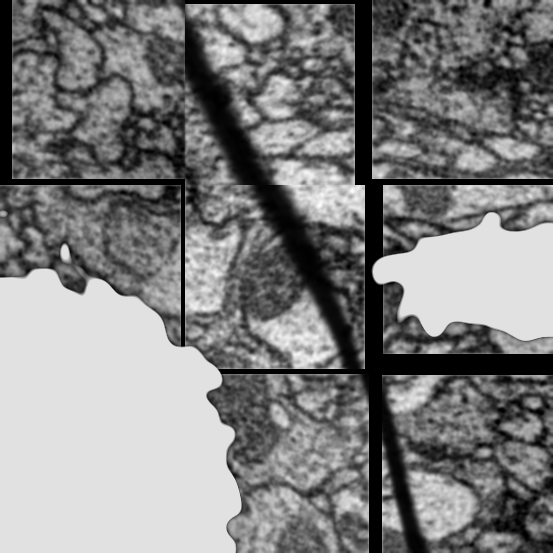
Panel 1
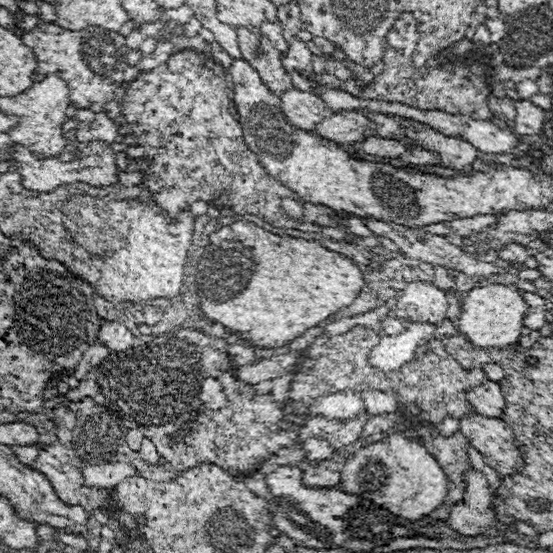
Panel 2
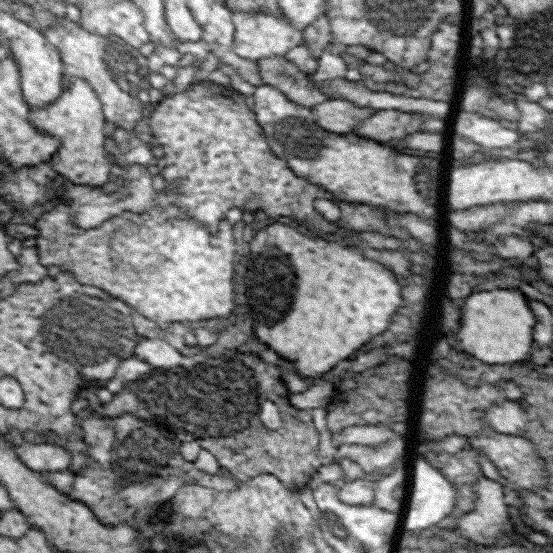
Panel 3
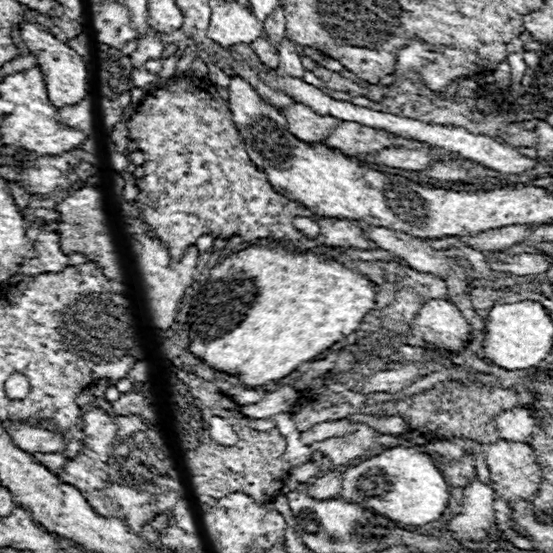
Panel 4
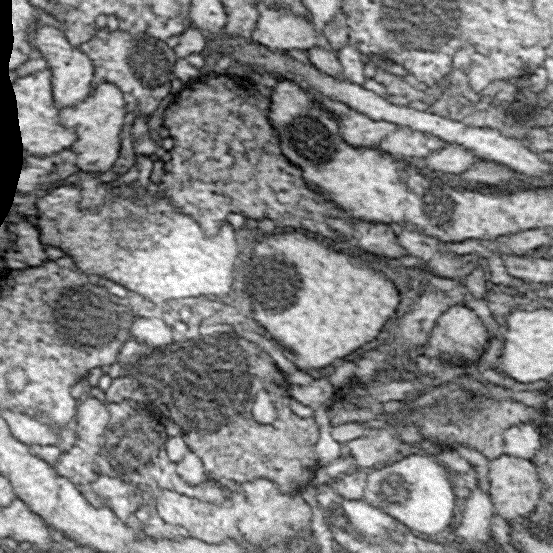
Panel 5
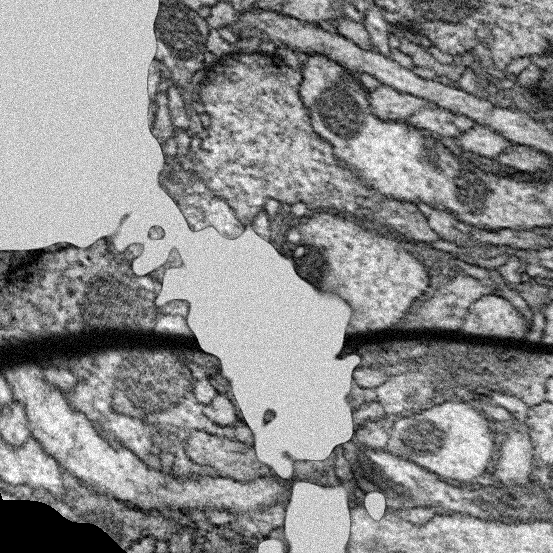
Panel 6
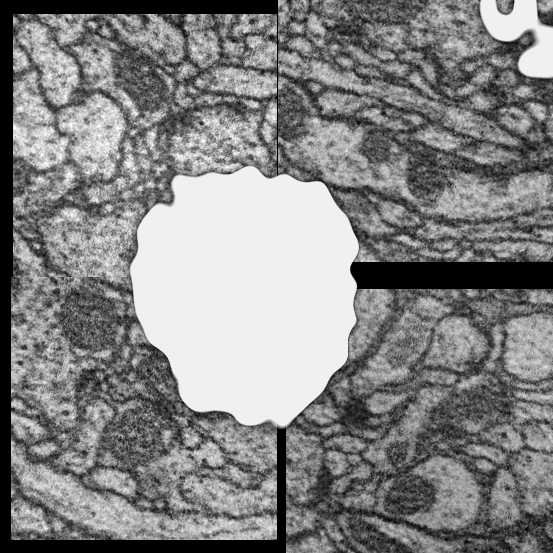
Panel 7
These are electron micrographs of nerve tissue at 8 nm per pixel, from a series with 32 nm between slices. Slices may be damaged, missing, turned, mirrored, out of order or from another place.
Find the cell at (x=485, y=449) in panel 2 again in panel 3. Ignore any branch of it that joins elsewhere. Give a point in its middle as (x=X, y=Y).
(x=518, y=461)

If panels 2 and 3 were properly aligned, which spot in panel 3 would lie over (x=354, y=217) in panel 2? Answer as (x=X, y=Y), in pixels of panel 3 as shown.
(x=393, y=217)

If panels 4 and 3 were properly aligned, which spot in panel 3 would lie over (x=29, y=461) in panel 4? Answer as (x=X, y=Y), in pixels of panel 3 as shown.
(x=37, y=481)

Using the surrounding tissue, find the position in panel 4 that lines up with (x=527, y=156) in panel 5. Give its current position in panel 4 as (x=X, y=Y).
(x=500, y=153)

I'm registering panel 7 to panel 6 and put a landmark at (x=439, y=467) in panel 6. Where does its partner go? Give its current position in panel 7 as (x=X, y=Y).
(x=430, y=522)

